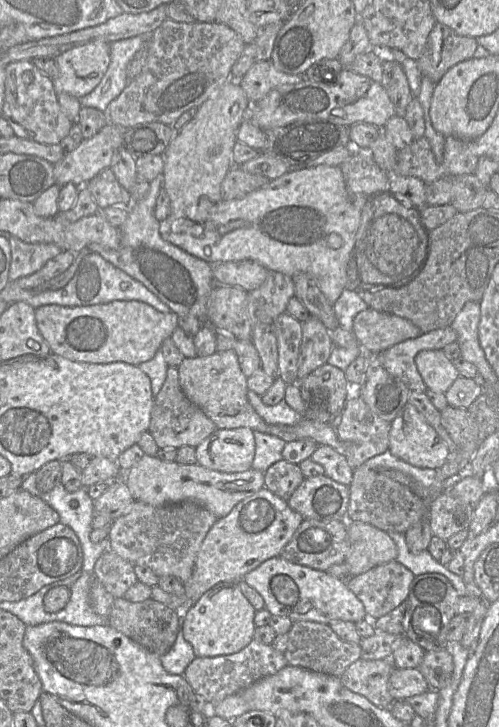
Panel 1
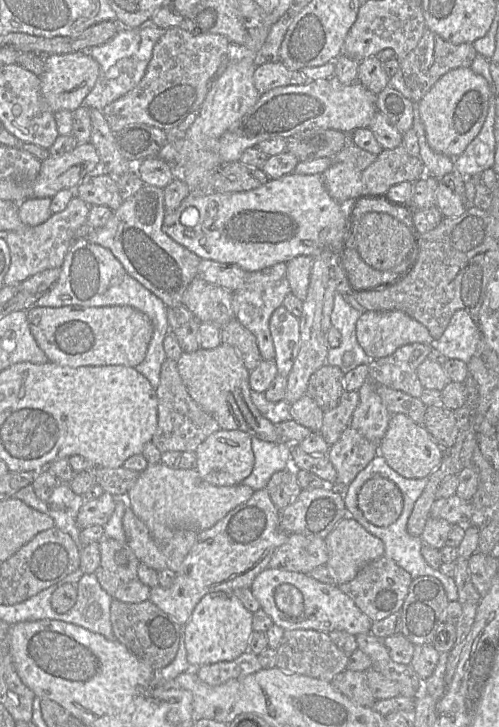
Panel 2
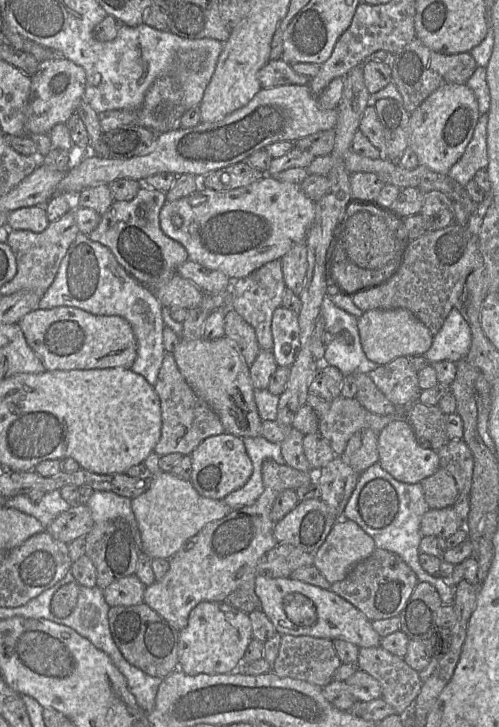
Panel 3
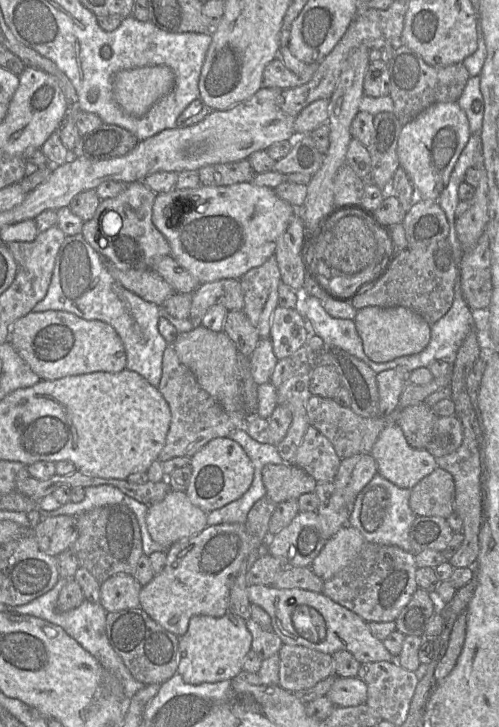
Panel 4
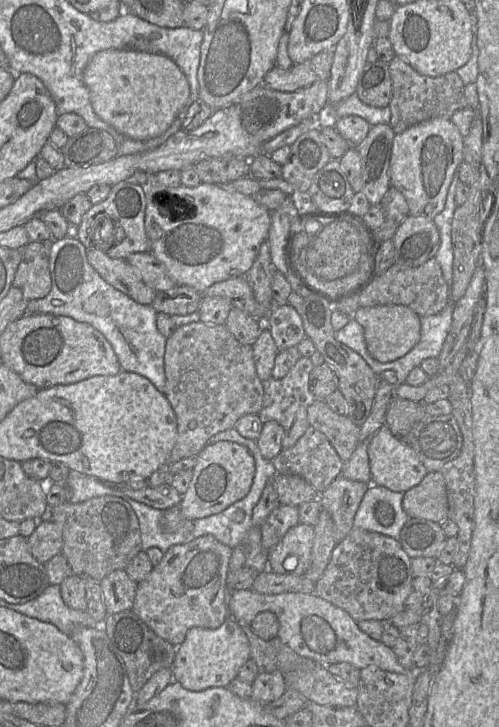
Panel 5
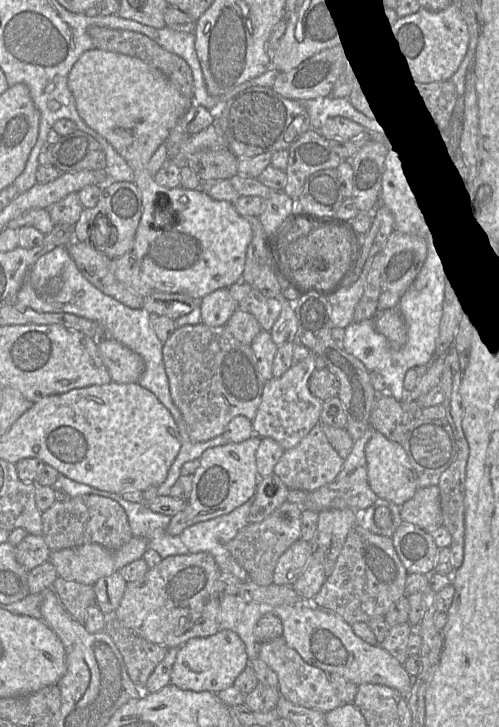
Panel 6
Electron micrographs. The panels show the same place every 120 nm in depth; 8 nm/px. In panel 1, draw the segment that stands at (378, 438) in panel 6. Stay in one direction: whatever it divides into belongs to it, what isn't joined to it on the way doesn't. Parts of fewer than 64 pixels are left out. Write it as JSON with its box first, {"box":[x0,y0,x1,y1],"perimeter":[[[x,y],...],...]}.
{"box":[389,403,450,469],"perimeter":[[[406,403],[390,424],[389,451],[392,455],[419,468],[439,469],[445,463],[450,454],[446,443],[412,404]]]}

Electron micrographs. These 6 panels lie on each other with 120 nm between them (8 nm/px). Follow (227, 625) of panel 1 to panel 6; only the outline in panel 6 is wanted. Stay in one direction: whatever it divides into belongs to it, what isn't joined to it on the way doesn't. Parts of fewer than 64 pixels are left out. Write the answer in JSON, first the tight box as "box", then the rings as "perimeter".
{"box":[171,629,249,694],"perimeter":[[[221,629],[209,637],[189,639],[178,648],[171,672],[171,684],[182,690],[218,694],[233,686],[234,681],[247,665],[249,665],[249,659],[245,644],[239,635],[232,630]]]}

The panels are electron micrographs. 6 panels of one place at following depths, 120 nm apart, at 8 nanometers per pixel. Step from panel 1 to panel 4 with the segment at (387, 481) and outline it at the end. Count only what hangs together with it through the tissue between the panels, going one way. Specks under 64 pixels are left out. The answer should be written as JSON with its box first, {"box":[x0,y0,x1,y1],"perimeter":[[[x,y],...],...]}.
{"box":[360,483,389,532],"perimeter":[[[368,483],[361,492],[362,498],[362,510],[360,514],[360,521],[362,526],[368,531],[373,532],[377,530],[382,524],[388,510],[389,510],[389,493],[383,487],[372,487],[366,493],[364,493],[365,488],[369,485]]]}

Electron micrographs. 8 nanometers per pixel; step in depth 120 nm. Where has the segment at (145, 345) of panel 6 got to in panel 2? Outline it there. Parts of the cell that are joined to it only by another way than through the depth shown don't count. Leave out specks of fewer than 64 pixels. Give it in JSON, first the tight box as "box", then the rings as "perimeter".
{"box":[34,237,170,389],"perimeter":[[[86,237],[77,238],[67,252],[55,284],[34,304],[39,307],[62,307],[80,305],[84,307],[131,306],[146,314],[153,324],[153,334],[145,359],[135,366],[156,389],[160,382],[161,366],[166,359],[163,341],[170,332],[165,303],[131,277],[113,253],[101,245],[88,241]]]}

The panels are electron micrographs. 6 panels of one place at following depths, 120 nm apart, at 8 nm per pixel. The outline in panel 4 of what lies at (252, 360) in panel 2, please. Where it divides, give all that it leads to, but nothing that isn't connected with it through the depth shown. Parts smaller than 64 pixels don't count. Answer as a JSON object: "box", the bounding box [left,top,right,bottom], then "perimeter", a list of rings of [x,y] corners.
{"box":[223,311,261,358],"perimeter":[[[228,311],[223,325],[240,354],[250,358],[261,337],[243,311]]]}

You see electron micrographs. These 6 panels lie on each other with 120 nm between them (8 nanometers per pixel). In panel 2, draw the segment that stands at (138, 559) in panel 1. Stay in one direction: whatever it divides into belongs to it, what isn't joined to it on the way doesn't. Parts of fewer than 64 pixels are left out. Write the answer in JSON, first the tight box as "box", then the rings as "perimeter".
{"box":[122,506,201,572],"perimeter":[[[128,506],[122,519],[126,543],[139,561],[156,571],[169,569],[177,572],[193,547],[201,531],[176,529],[166,545],[158,545],[147,526]]]}

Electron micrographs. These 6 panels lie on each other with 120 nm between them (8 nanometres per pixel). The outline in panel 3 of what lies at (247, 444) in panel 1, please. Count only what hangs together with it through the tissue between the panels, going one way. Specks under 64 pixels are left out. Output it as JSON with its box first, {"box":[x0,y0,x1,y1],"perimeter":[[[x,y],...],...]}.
{"box":[190,432,253,500],"perimeter":[[[226,432],[204,439],[190,456],[190,481],[196,491],[207,498],[223,500],[231,492],[243,487],[253,473],[252,461],[246,452],[243,438]]]}

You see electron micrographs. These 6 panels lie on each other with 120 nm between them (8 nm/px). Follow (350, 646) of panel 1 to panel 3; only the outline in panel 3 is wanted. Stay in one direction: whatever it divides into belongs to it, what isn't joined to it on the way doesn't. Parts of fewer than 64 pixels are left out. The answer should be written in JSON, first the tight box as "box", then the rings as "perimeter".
{"box":[272,635,341,688],"perimeter":[[[282,635],[279,653],[272,671],[281,678],[302,680],[323,688],[334,680],[334,674],[341,664],[333,642],[329,639]]]}

